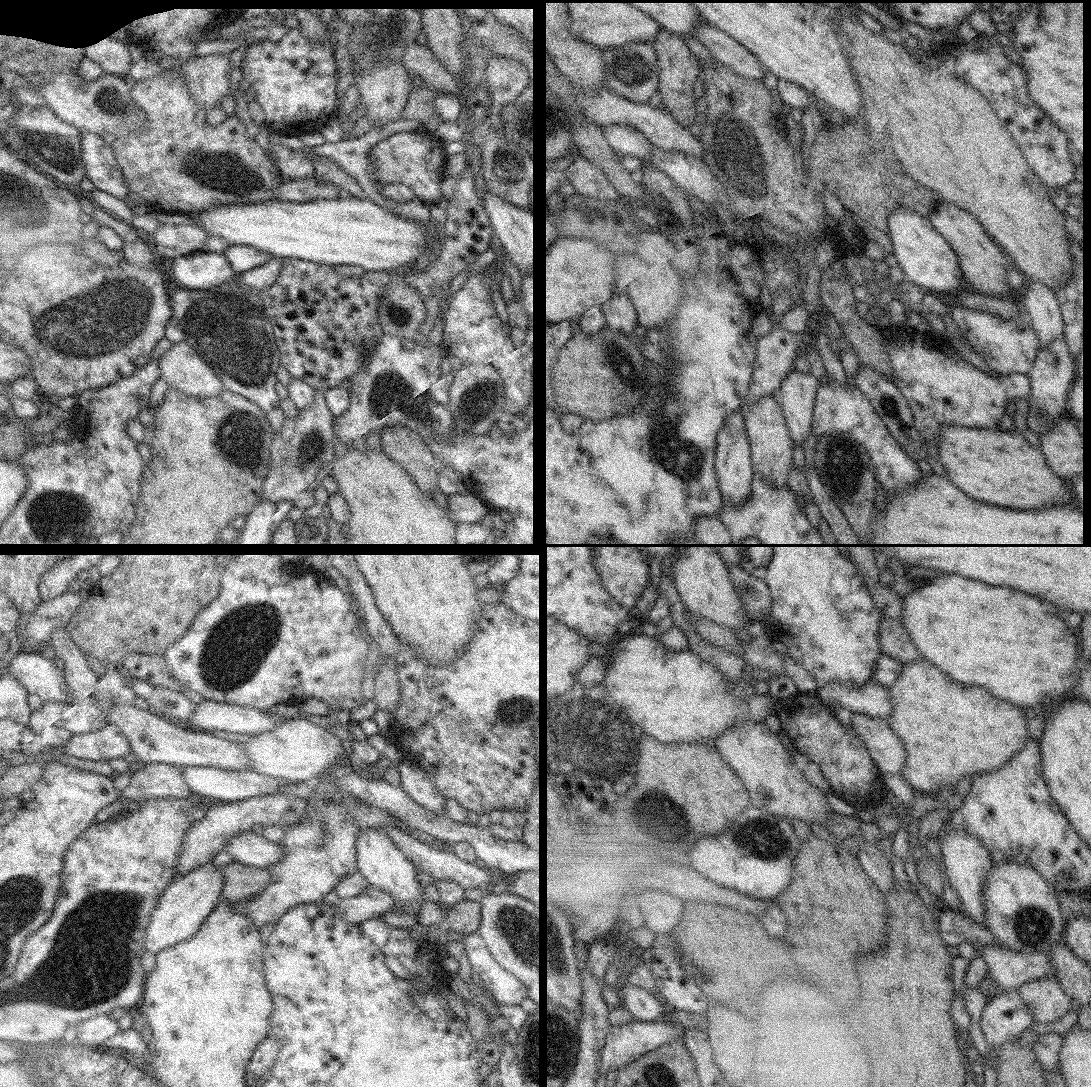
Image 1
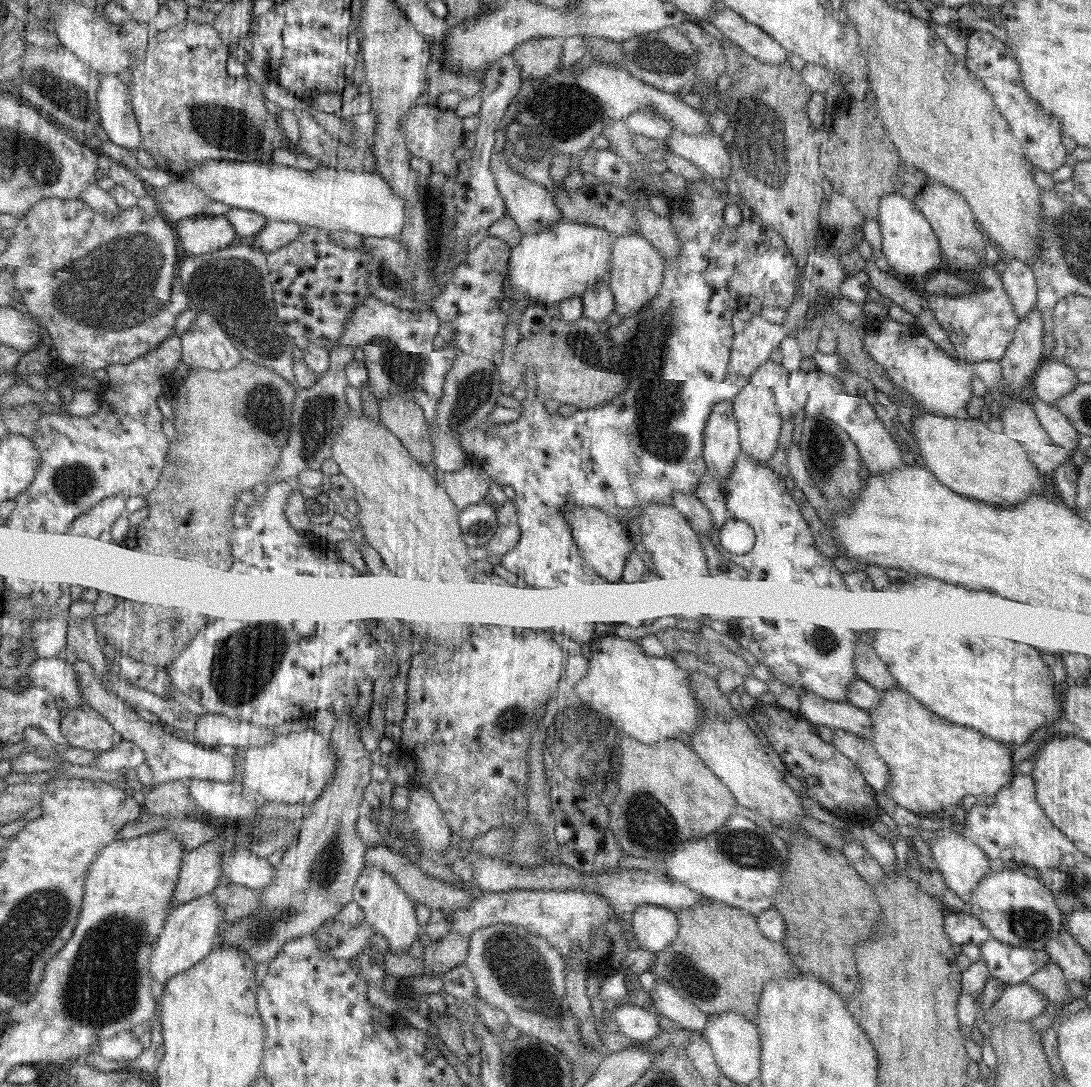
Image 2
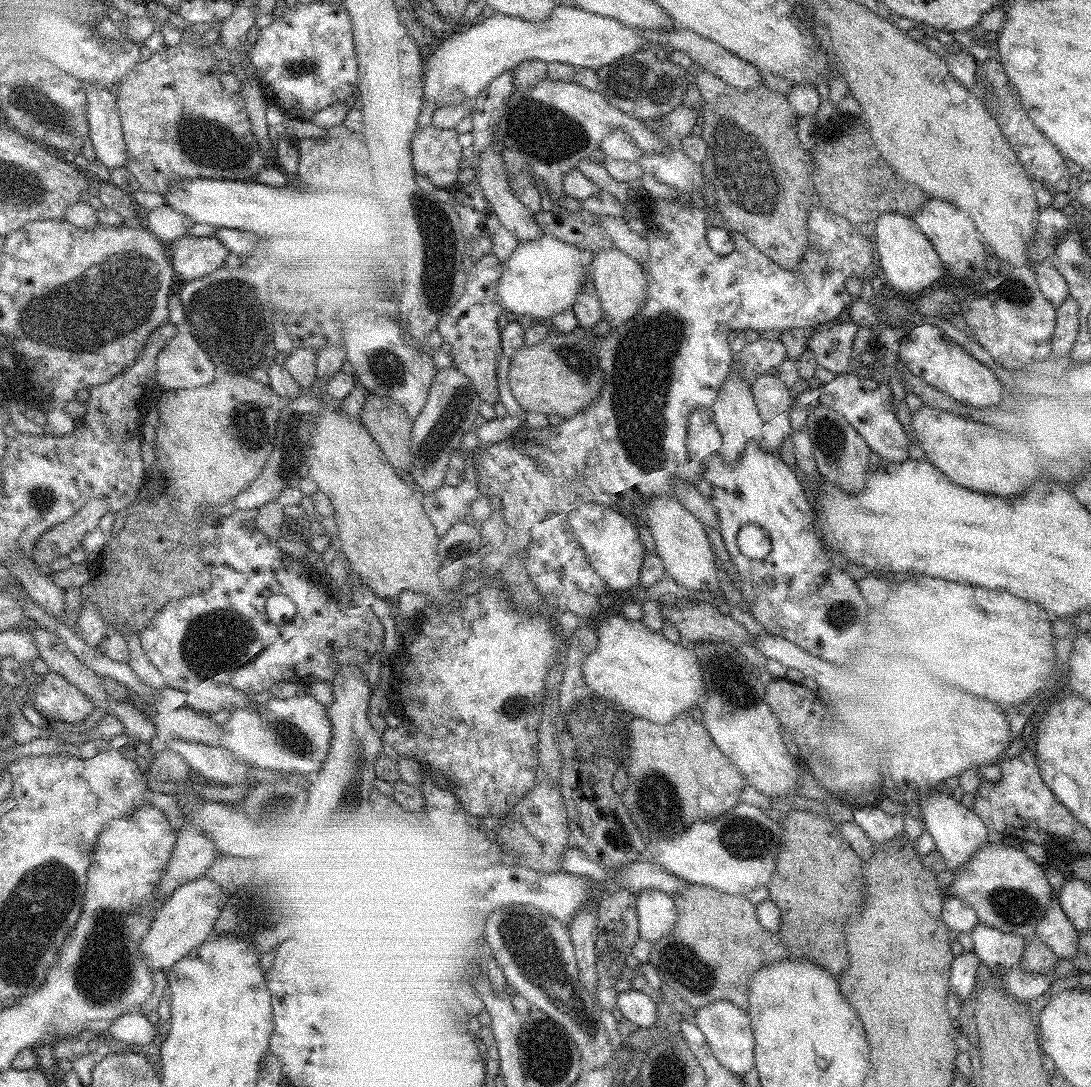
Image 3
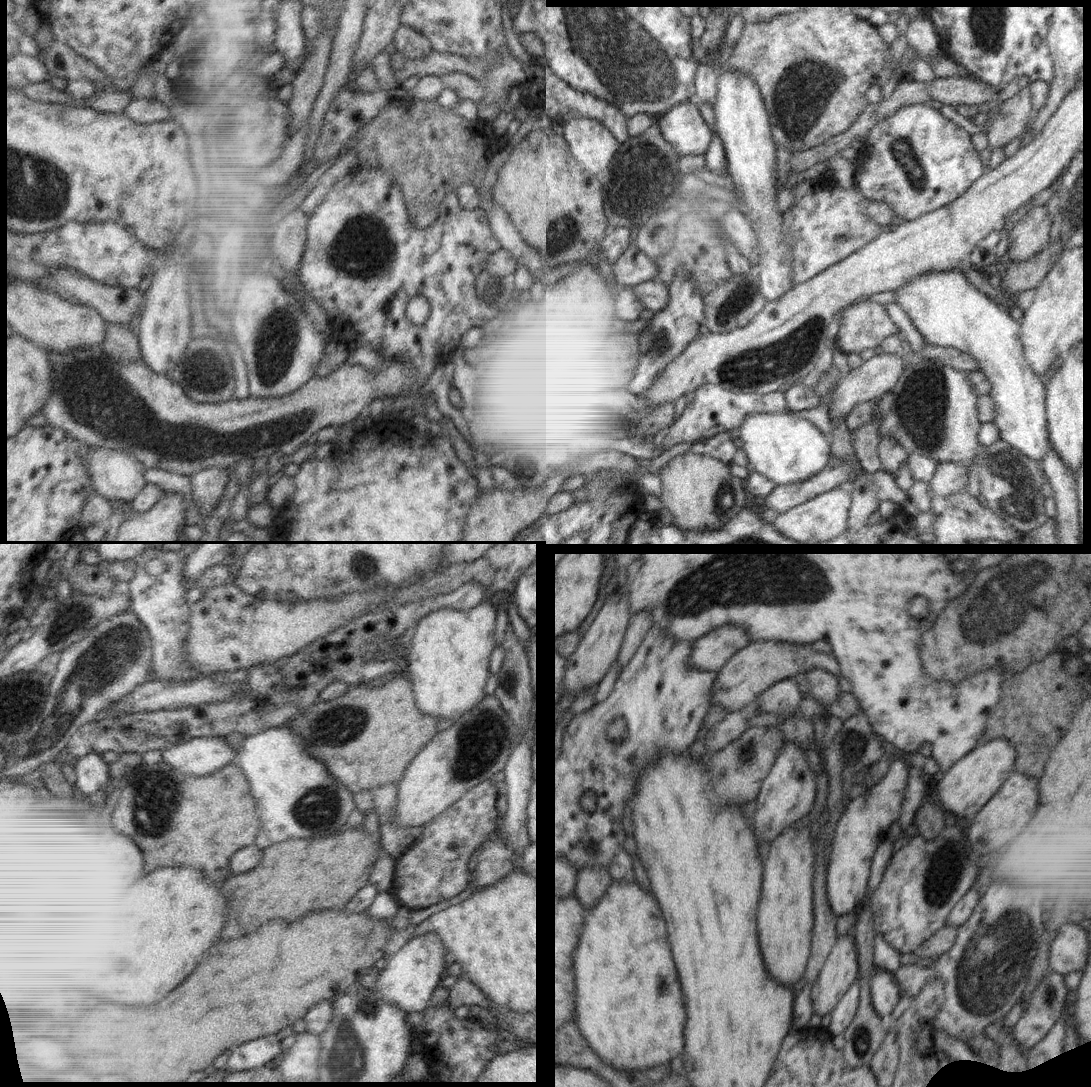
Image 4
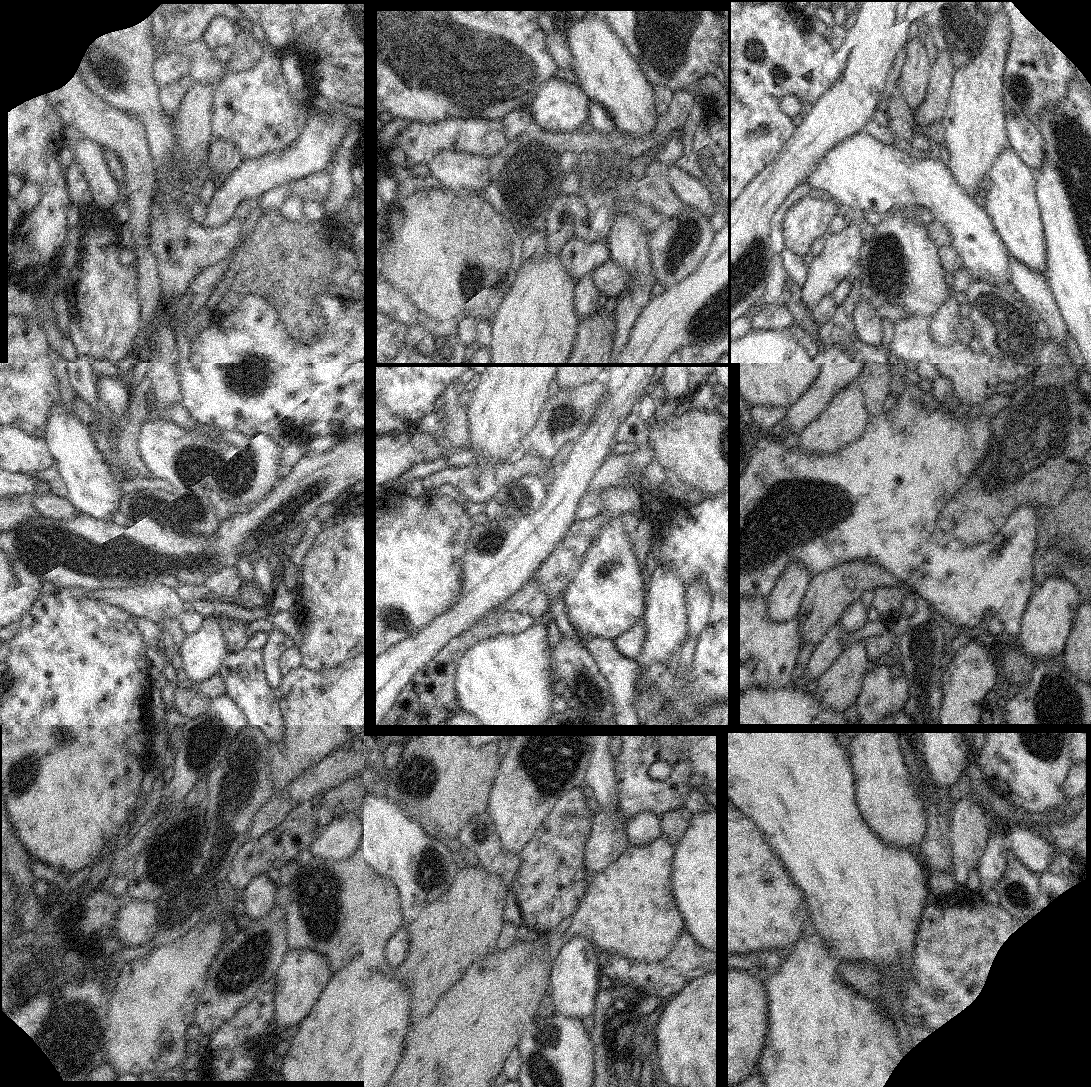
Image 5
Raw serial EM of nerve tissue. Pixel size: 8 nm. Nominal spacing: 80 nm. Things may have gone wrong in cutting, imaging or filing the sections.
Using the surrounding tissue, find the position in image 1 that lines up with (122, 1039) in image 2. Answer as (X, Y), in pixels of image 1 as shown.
(105, 1018)

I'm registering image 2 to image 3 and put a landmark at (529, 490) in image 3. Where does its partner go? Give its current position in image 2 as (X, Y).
(544, 474)

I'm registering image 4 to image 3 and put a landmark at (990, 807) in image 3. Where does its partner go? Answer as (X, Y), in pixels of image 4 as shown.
(439, 1012)

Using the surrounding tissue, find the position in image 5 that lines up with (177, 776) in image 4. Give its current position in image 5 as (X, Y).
(329, 871)

